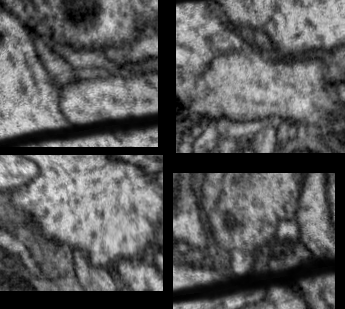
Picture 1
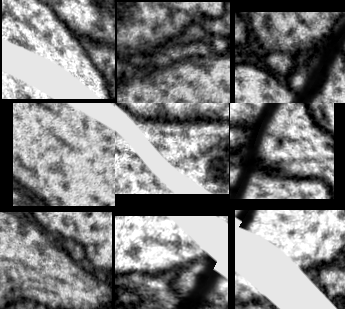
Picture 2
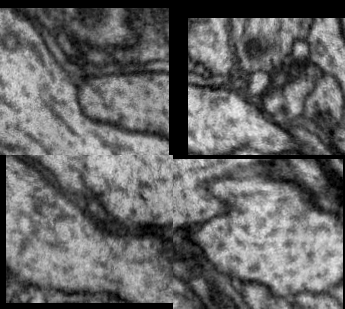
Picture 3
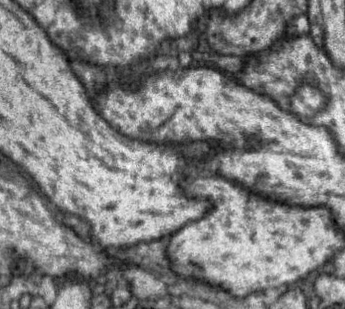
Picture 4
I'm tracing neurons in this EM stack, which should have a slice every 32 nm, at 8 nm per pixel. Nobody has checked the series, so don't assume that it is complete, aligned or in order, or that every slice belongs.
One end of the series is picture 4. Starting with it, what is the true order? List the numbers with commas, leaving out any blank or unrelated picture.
4, 2, 1, 3

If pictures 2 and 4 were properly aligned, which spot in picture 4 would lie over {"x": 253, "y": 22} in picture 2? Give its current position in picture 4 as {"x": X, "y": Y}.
{"x": 208, "y": 30}

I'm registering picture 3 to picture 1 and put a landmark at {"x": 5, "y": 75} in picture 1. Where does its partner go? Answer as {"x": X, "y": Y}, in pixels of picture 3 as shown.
{"x": 27, "y": 78}

